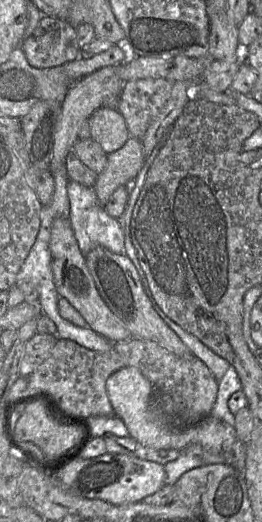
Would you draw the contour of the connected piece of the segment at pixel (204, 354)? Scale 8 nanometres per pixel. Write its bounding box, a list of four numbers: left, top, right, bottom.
[152,302,230,382]

